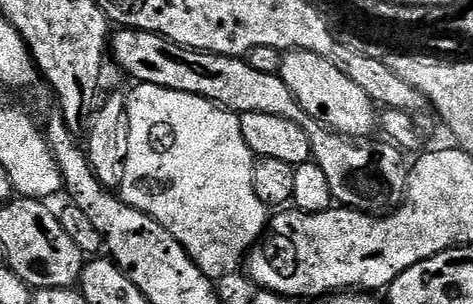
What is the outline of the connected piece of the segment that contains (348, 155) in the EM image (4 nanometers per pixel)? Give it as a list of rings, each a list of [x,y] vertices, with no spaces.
[[[136,28],[115,31],[108,41],[108,52],[112,60],[131,76],[132,81],[139,84],[152,83],[168,90],[202,96],[214,104],[221,104],[229,112],[276,114],[276,118],[296,122],[296,126],[308,134],[313,163],[324,170],[339,205],[378,214],[399,207],[407,199],[412,172],[408,160],[406,164],[402,157],[405,156],[403,149],[381,139],[344,136],[327,128],[321,120],[312,118],[312,114],[308,114],[300,102],[296,102],[292,90],[284,86],[281,78],[252,70],[249,59],[217,56],[211,52],[185,48],[166,36],[140,32]]]

